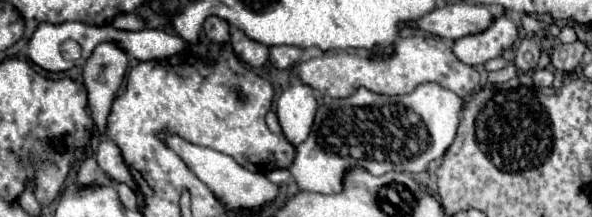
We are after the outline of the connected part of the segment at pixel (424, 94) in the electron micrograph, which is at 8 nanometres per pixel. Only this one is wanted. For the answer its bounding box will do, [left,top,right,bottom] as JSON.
[288,82,462,194]

